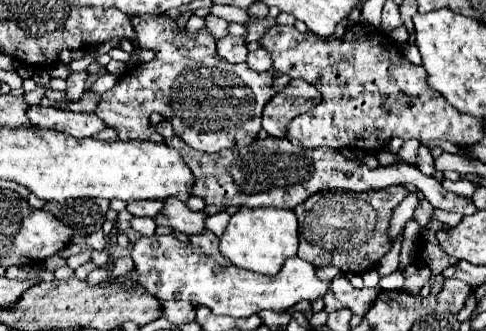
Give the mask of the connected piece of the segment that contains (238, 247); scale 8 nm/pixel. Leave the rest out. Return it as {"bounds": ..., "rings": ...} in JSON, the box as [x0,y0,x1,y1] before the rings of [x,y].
{"bounds":[221,208,299,276],"rings":[[[241,208],[235,216],[231,216],[225,234],[221,236],[221,254],[229,258],[235,266],[275,276],[281,272],[287,258],[297,256],[299,246],[299,224],[293,210],[279,208]]]}

